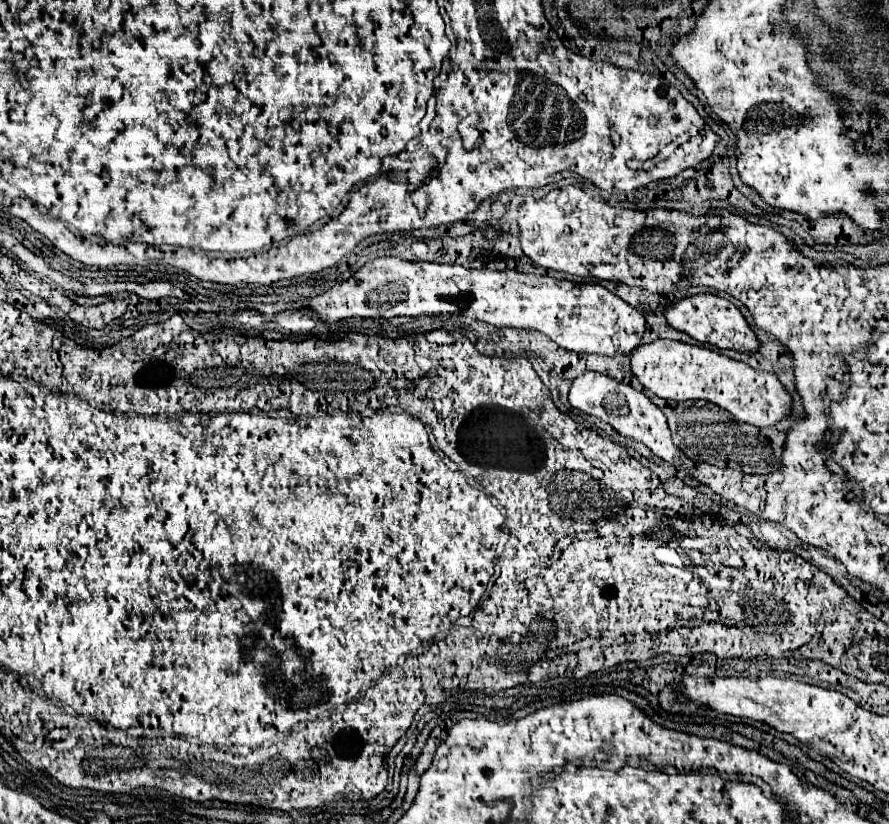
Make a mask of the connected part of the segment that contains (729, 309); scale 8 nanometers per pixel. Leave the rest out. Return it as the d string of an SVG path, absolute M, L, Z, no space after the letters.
M696 294L684 300L678 300L666 308L666 320L672 328L692 336L704 346L716 346L720 350L736 350L736 352L758 352L760 342L758 336L748 326L742 312L726 298L714 296L714 294Z

